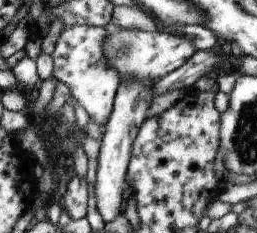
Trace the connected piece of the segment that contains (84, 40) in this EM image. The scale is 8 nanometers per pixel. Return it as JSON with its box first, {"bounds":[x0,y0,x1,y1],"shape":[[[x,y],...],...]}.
{"bounds":[51,24,119,125],"shape":[[[72,24],[61,30],[51,53],[53,71],[51,77],[62,82],[73,100],[86,111],[88,118],[97,125],[104,125],[112,110],[113,98],[119,85],[118,74],[104,62],[102,42],[106,38],[103,27]]]}

